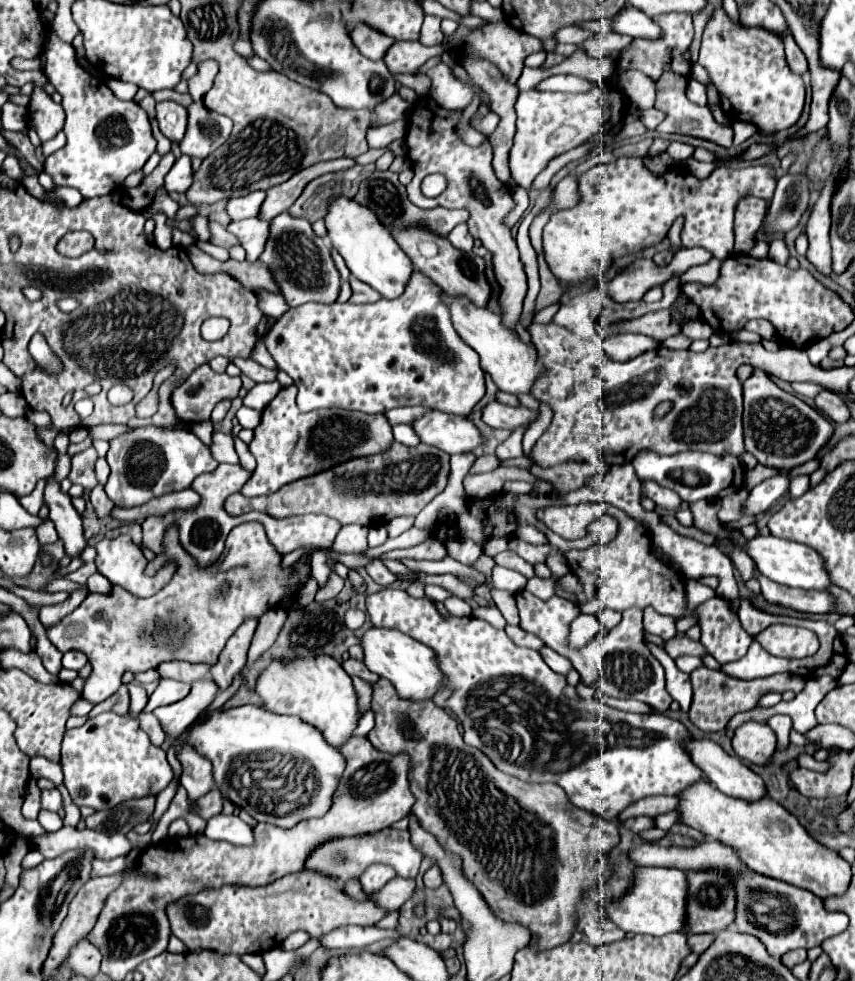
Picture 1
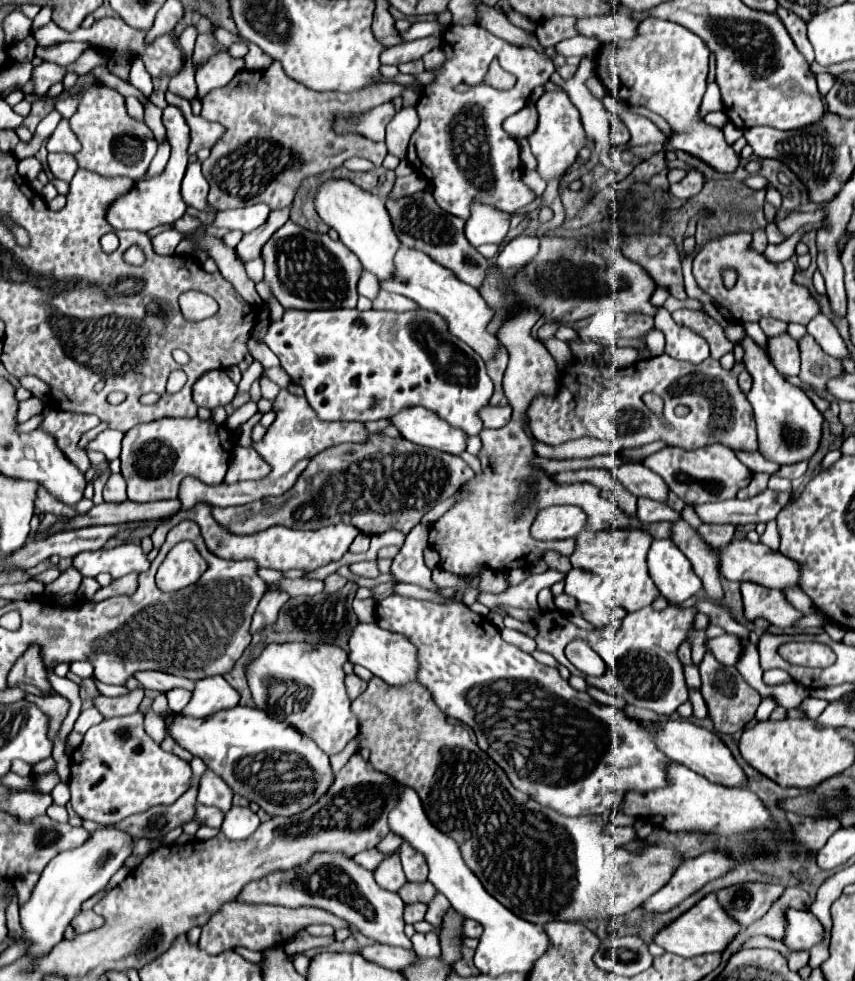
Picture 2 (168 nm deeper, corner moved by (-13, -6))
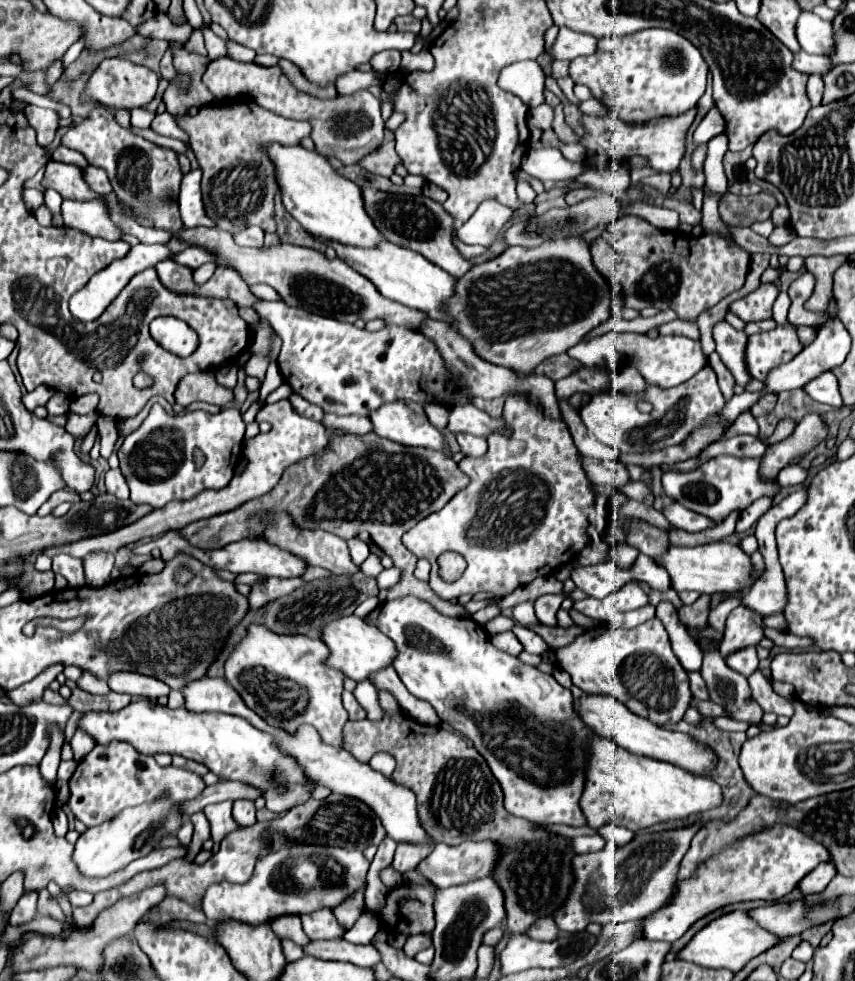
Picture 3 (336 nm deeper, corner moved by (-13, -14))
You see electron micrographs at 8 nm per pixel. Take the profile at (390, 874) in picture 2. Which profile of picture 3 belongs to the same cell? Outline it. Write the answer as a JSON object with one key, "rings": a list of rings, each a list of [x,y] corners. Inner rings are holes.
{"rings":[[[400,843],[392,861],[392,867],[406,873],[410,869],[416,869],[420,861],[424,861],[432,851],[436,843],[426,843],[426,845],[416,845],[416,843]]]}

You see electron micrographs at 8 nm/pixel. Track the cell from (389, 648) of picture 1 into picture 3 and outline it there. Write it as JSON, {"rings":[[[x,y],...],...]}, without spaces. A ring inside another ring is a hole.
{"rings":[[[348,615],[348,617],[330,621],[326,627],[322,627],[320,639],[326,643],[326,647],[330,651],[330,655],[326,657],[324,663],[328,667],[342,671],[346,677],[350,677],[354,681],[364,681],[372,671],[392,665],[392,659],[396,657],[396,647],[392,643],[392,639],[388,639],[386,635],[382,635],[382,631],[378,627],[364,623],[356,615]]]}

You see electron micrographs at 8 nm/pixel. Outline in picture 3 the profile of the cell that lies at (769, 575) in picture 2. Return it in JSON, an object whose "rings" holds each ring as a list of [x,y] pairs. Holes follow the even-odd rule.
{"rings":[[[716,541],[708,545],[698,545],[698,547],[676,547],[668,545],[666,553],[654,557],[654,563],[658,567],[664,567],[670,575],[670,583],[674,591],[698,591],[706,595],[714,593],[744,593],[752,587],[754,579],[750,577],[752,565],[750,557],[740,551],[738,545]]]}

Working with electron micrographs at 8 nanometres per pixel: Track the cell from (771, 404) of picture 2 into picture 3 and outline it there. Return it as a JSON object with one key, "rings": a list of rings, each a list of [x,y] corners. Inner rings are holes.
{"rings":[[[720,321],[712,329],[712,337],[716,343],[716,353],[720,355],[728,371],[734,375],[736,383],[746,385],[752,379],[748,377],[748,371],[744,367],[744,343],[748,341],[746,333],[734,329],[726,321]]]}

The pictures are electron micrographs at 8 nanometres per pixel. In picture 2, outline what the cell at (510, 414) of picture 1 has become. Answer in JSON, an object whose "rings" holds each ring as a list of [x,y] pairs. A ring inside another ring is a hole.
{"rings":[[[484,407],[484,411],[480,411],[480,419],[484,421],[486,429],[500,429],[504,427],[512,417],[512,407]]]}

